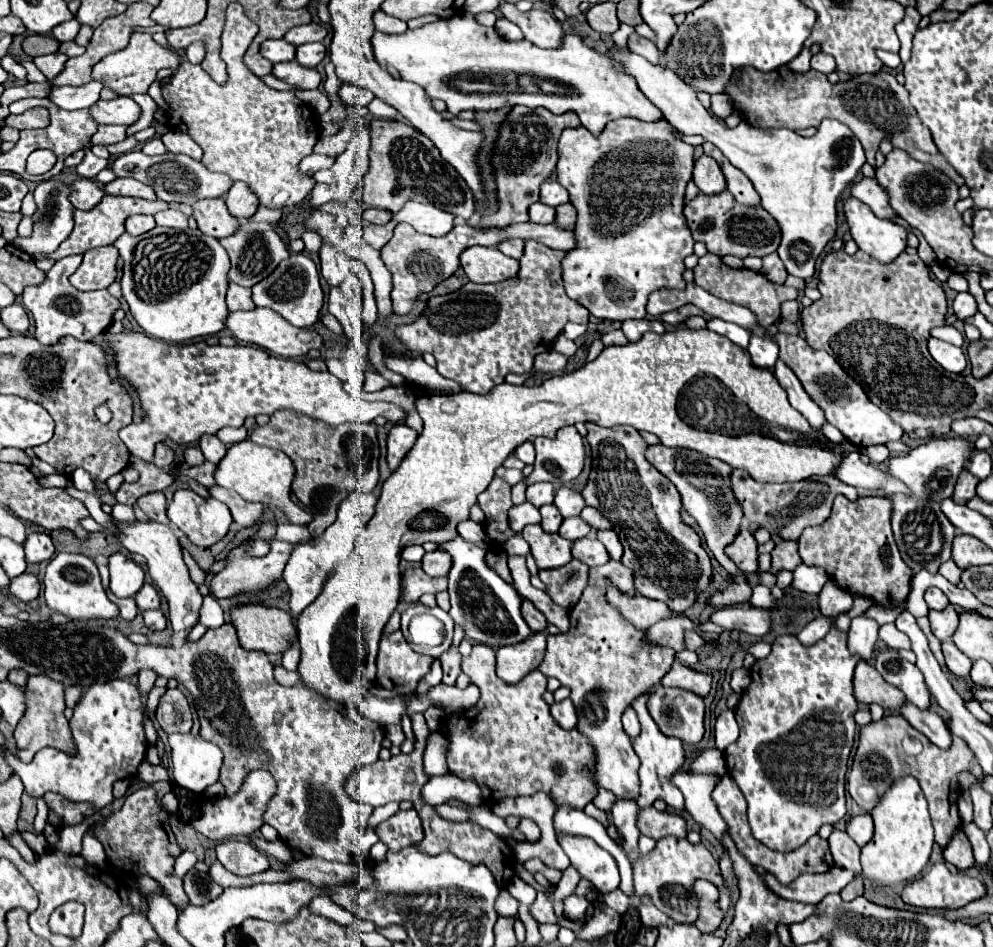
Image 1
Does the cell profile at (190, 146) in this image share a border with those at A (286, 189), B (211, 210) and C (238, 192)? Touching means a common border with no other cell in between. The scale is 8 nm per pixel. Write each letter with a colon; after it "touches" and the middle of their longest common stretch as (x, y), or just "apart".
A: touches (191, 137)
B: apart
C: apart

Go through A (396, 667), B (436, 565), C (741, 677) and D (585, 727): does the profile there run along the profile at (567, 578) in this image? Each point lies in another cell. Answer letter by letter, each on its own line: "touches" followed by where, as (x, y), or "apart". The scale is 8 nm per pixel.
A: apart
B: apart
C: apart
D: touches (583, 589)

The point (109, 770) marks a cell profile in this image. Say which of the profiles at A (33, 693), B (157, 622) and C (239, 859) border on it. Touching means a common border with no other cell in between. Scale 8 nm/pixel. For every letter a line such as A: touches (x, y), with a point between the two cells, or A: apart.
A: touches (55, 747)
B: apart
C: apart

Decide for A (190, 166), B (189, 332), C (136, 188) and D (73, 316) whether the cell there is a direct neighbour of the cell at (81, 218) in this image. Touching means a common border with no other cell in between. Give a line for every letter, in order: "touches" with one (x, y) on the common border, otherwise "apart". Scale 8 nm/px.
A: touches (164, 201)
B: touches (117, 238)
C: touches (130, 196)
D: touches (70, 255)

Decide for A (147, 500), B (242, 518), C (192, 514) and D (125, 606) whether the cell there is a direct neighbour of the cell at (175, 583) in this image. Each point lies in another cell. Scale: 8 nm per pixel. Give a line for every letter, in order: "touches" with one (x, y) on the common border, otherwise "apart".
A: touches (158, 521)
B: apart
C: touches (176, 528)
D: apart

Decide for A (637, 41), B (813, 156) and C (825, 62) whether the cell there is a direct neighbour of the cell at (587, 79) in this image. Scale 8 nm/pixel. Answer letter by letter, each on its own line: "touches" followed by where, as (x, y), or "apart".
A: apart
B: touches (636, 84)
C: apart

